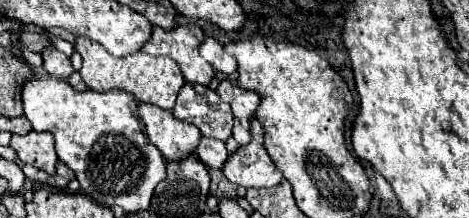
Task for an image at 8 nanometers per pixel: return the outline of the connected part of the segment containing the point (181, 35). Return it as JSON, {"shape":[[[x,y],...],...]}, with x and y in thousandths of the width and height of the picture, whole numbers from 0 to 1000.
{"shape":[[[416,110],[377,119],[365,147],[326,119],[322,183],[305,211],[305,239],[322,257],[365,257],[382,294],[399,376],[446,394],[458,349],[458,321],[424,248],[424,211],[433,202],[433,183],[437,156]]]}

